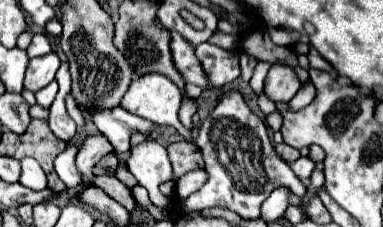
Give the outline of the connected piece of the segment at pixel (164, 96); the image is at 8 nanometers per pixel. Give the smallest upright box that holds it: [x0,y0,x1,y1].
[120,73,195,144]

